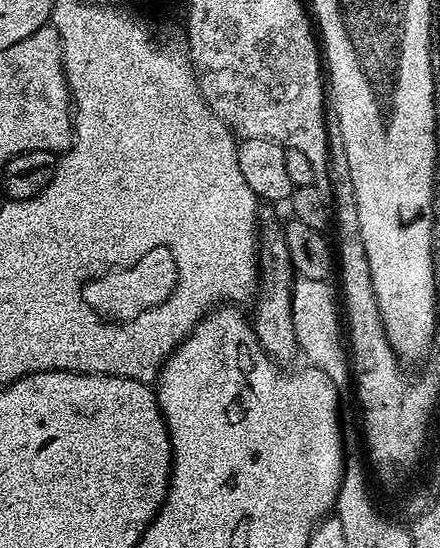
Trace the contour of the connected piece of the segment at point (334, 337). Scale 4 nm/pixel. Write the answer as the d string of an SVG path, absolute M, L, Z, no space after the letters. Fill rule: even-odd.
M299 278L292 288L294 296L294 328L301 354L306 355L305 362L319 367L335 385L342 385L348 379L348 351L344 346L344 327L340 315L334 312L339 306L339 298L327 283L327 280L312 281Z

